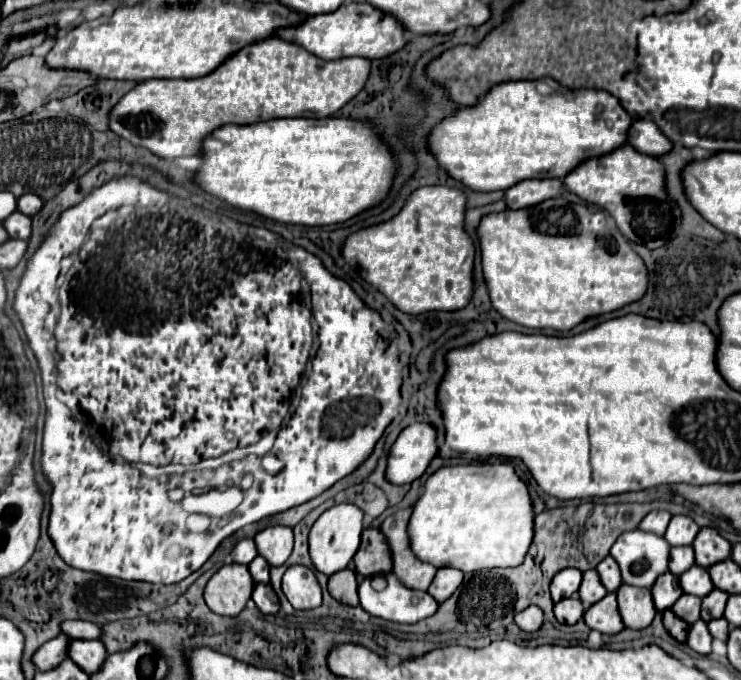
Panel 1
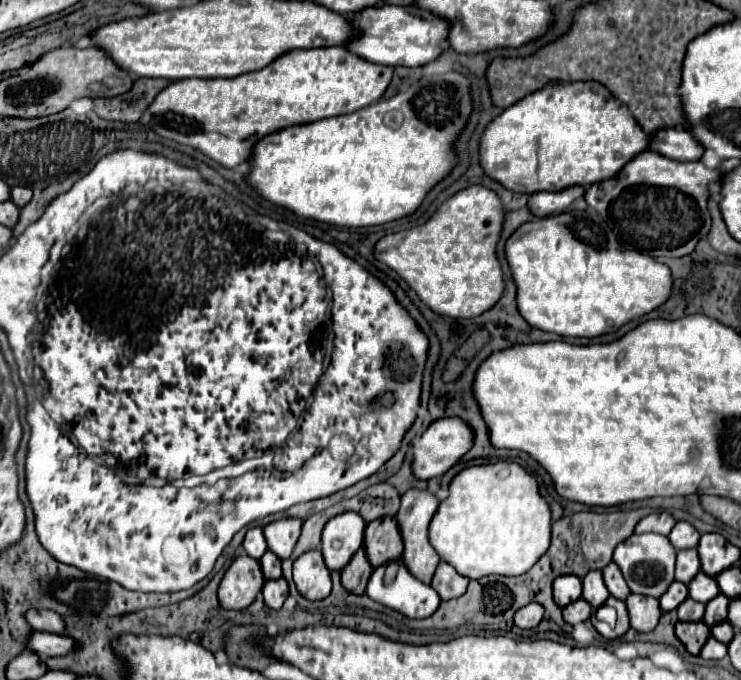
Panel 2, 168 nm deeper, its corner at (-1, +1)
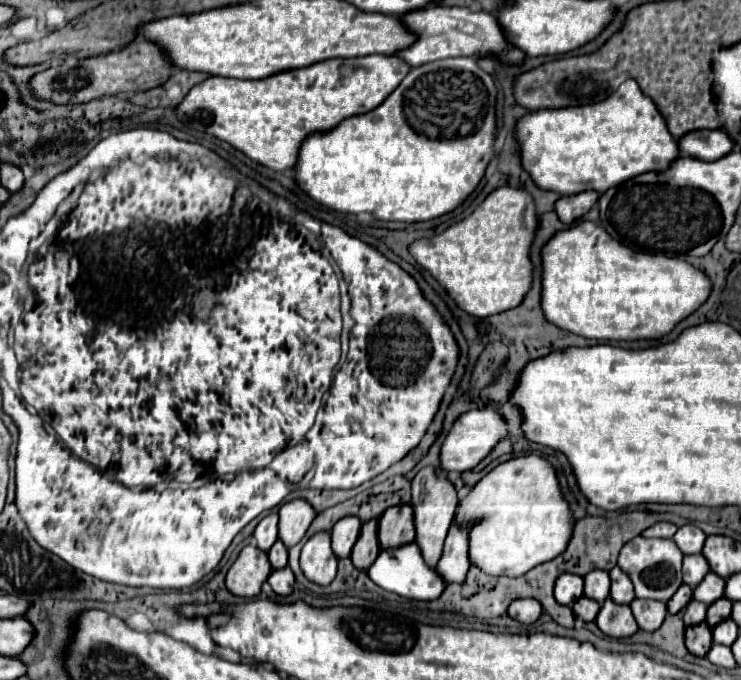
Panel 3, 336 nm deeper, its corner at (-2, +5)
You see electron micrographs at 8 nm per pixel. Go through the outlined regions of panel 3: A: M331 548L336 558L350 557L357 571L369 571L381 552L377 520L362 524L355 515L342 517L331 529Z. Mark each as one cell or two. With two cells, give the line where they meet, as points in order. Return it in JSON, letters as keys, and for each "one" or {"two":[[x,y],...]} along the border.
{"A":{"two":[[362,524],[350,551],[350,556]]}}

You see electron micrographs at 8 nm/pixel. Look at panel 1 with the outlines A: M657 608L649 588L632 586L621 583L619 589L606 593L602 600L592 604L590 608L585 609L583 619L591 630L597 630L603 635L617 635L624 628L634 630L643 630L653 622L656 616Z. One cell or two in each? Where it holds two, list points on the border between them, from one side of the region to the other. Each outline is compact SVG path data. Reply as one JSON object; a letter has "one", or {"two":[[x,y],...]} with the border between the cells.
{"A":{"two":[[615,593],[616,607],[624,626]]}}

